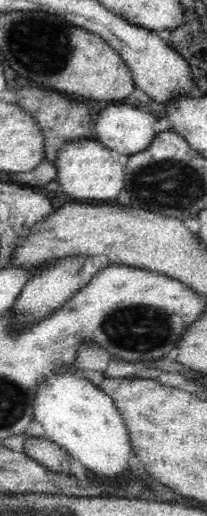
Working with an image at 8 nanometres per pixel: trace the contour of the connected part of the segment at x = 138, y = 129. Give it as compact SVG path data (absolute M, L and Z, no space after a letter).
M129 104L107 106L94 114L94 137L119 154L137 154L153 142L156 117Z

